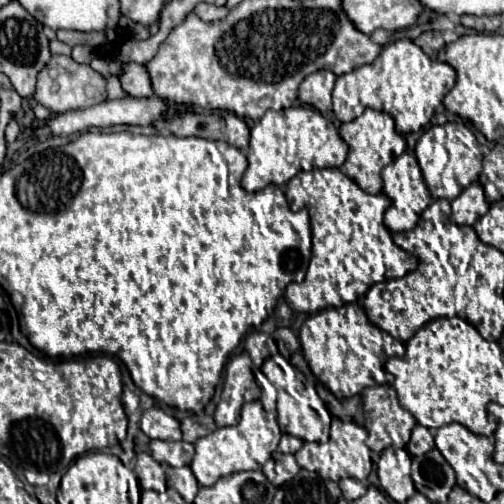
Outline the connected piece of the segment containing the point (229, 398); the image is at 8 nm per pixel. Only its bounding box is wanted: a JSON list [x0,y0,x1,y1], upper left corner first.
[214,353,260,425]

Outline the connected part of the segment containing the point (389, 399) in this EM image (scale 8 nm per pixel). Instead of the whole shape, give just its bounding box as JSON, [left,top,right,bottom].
[362,384,416,452]

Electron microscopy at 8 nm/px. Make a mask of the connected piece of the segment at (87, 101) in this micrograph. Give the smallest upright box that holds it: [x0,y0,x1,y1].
[34,55,106,113]

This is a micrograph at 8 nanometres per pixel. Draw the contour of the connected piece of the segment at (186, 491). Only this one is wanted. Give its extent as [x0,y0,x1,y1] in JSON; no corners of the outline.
[164,465,200,503]

